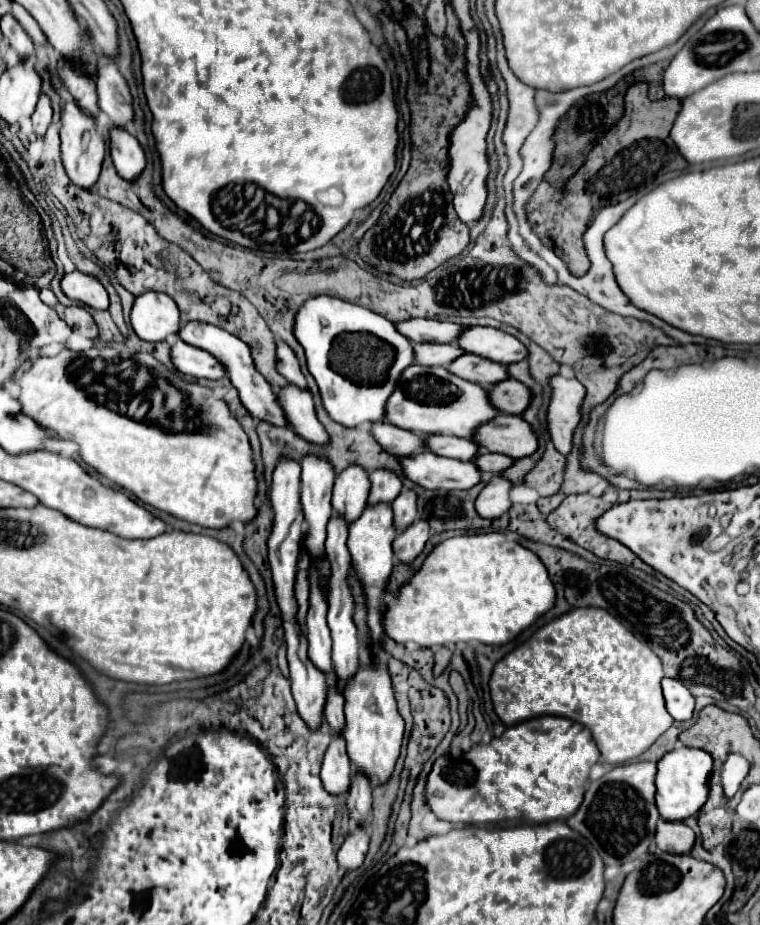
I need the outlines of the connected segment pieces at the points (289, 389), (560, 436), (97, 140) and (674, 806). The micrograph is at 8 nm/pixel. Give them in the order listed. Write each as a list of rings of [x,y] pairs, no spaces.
[[[287,385],[279,393],[279,403],[283,411],[289,415],[289,425],[293,431],[315,445],[329,445],[329,433],[321,425],[315,413],[315,405],[309,391],[293,389],[293,385]]]
[[[553,375],[549,379],[549,385],[551,401],[547,409],[547,431],[555,449],[567,455],[571,449],[573,429],[581,419],[579,407],[585,397],[585,387],[577,379],[567,379],[561,375]]]
[[[71,99],[63,105],[63,117],[61,117],[61,153],[63,153],[63,167],[67,177],[81,189],[91,191],[101,175],[101,163],[105,155],[105,143],[103,137],[95,131],[95,119],[85,115]]]
[[[677,747],[663,755],[663,759],[657,763],[657,811],[667,821],[683,821],[691,815],[695,815],[709,795],[709,777],[711,777],[711,755],[701,749],[691,747]]]

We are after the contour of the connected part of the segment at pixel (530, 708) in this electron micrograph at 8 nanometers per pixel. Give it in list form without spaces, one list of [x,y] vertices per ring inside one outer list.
[[[589,607],[573,609],[561,619],[543,625],[529,641],[513,649],[495,665],[489,687],[495,713],[505,725],[515,725],[541,715],[567,717],[591,731],[605,763],[621,765],[643,755],[673,725],[673,717],[665,711],[661,693],[663,677],[663,663],[649,645],[641,643],[611,613]]]

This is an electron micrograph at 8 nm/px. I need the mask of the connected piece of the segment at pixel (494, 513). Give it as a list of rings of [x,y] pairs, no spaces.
[[[503,477],[495,479],[493,483],[489,483],[477,497],[475,501],[475,509],[483,519],[497,519],[501,517],[505,511],[509,511],[511,501],[509,501],[509,487],[511,483]]]

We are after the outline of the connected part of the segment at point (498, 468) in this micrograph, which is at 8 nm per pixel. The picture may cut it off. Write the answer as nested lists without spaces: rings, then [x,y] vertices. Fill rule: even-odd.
[[[479,453],[473,463],[477,465],[477,469],[481,471],[495,471],[495,473],[501,473],[503,469],[507,469],[513,459],[509,459],[507,455],[499,455],[499,453]]]

